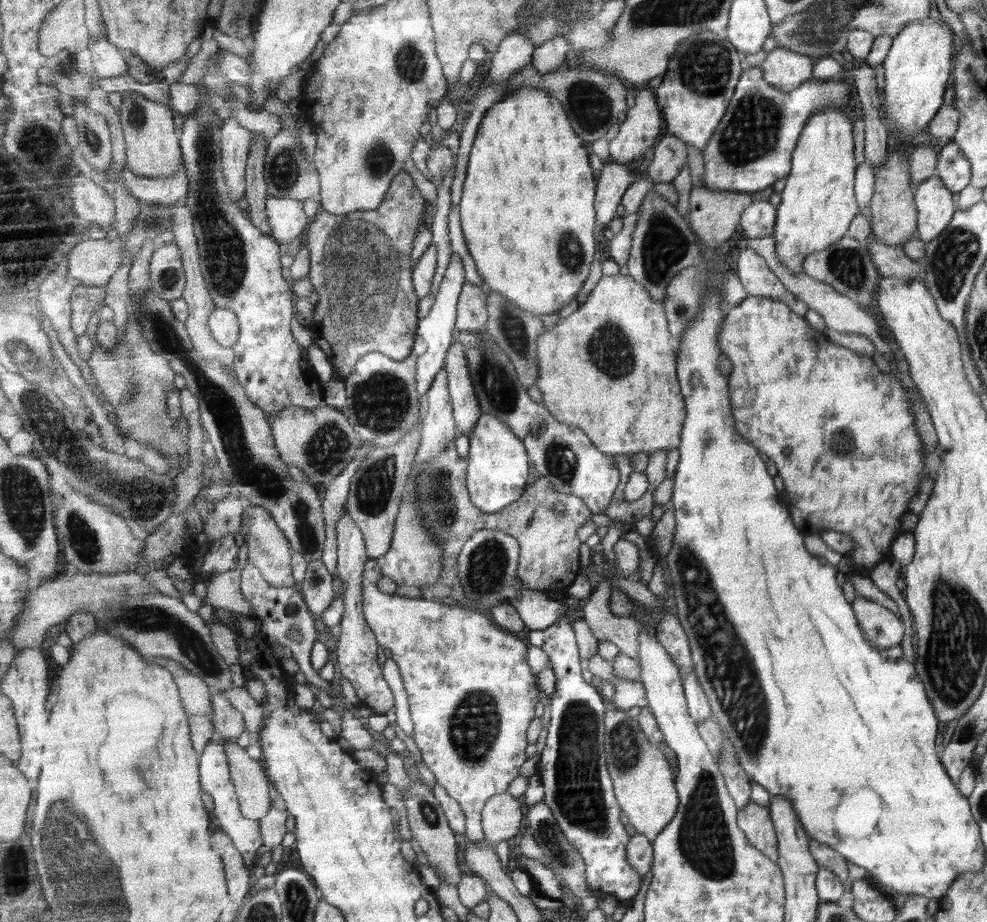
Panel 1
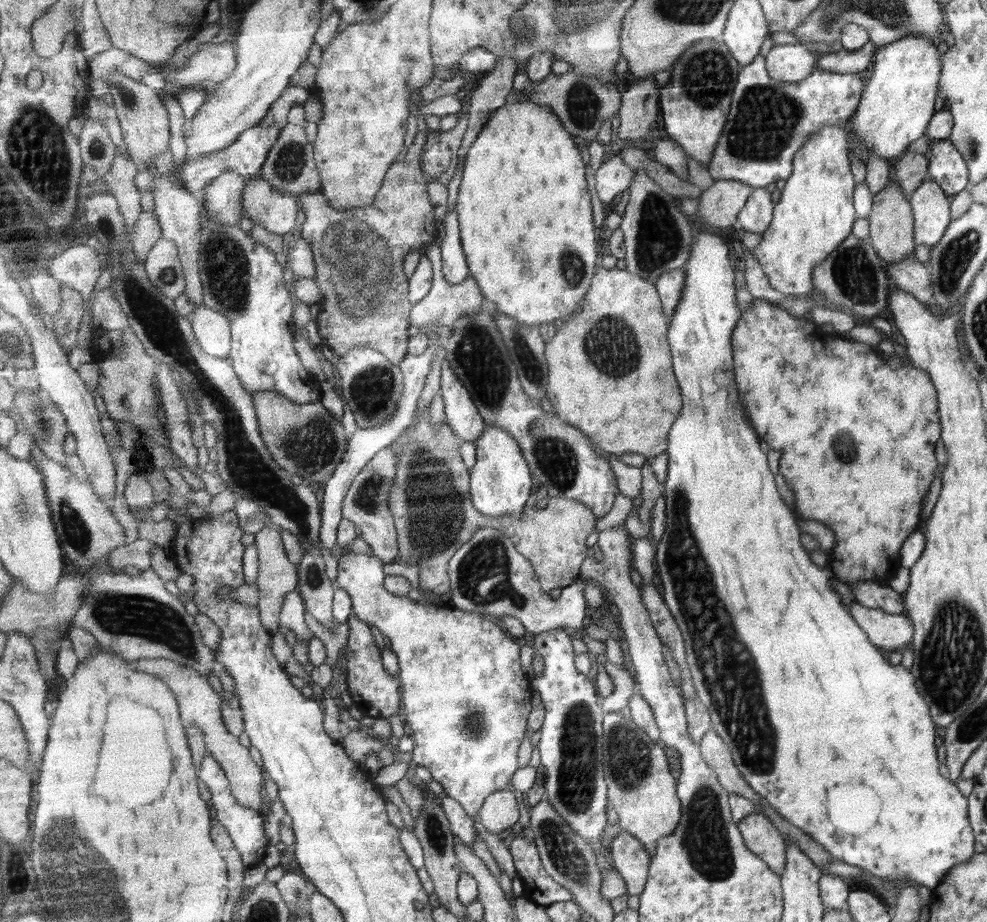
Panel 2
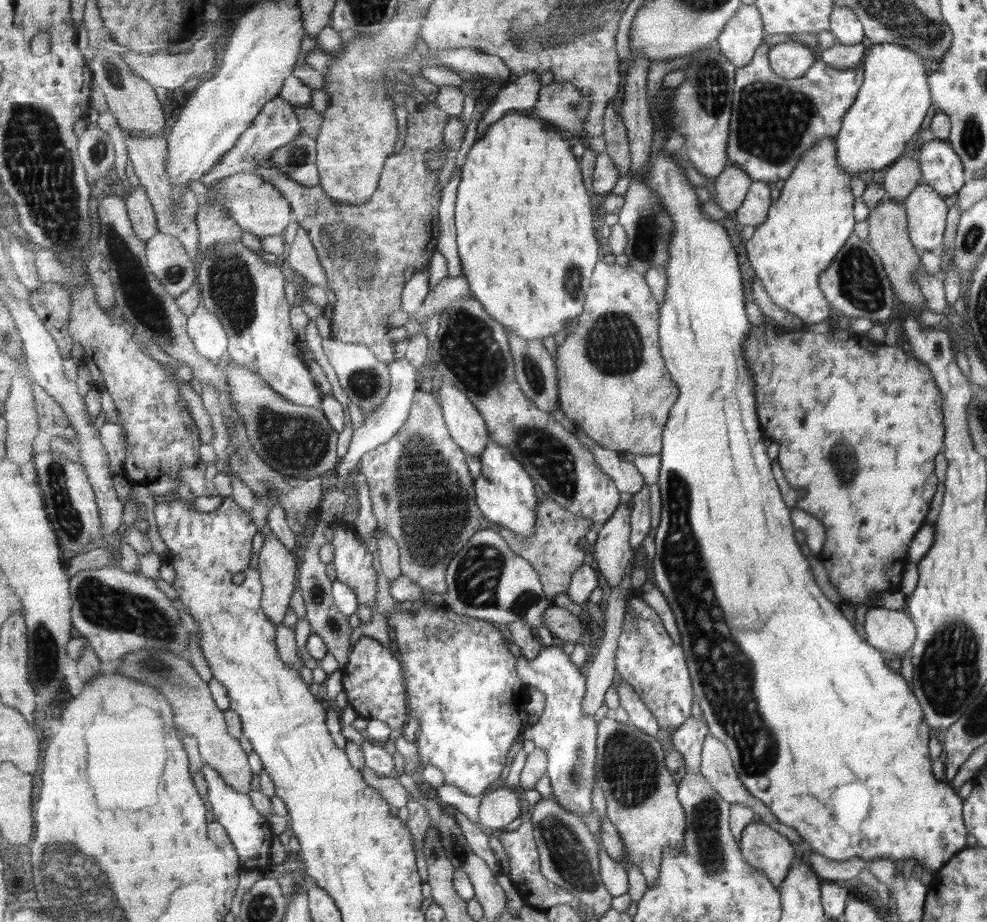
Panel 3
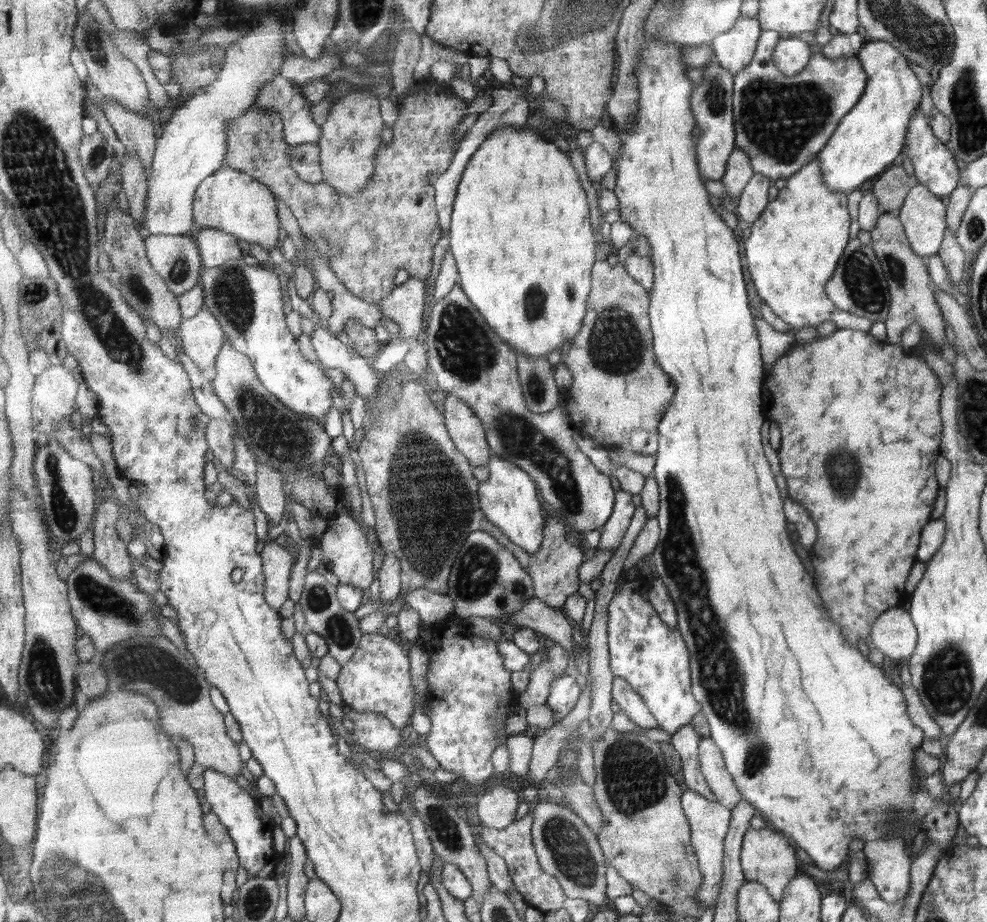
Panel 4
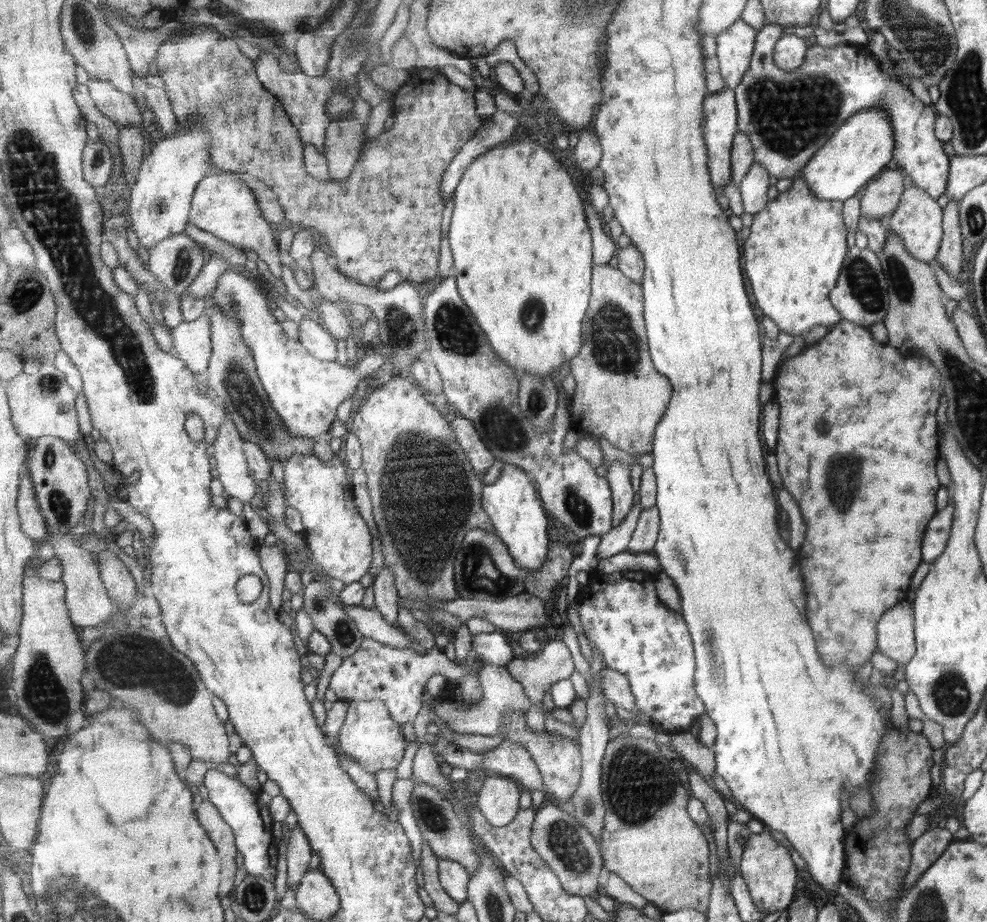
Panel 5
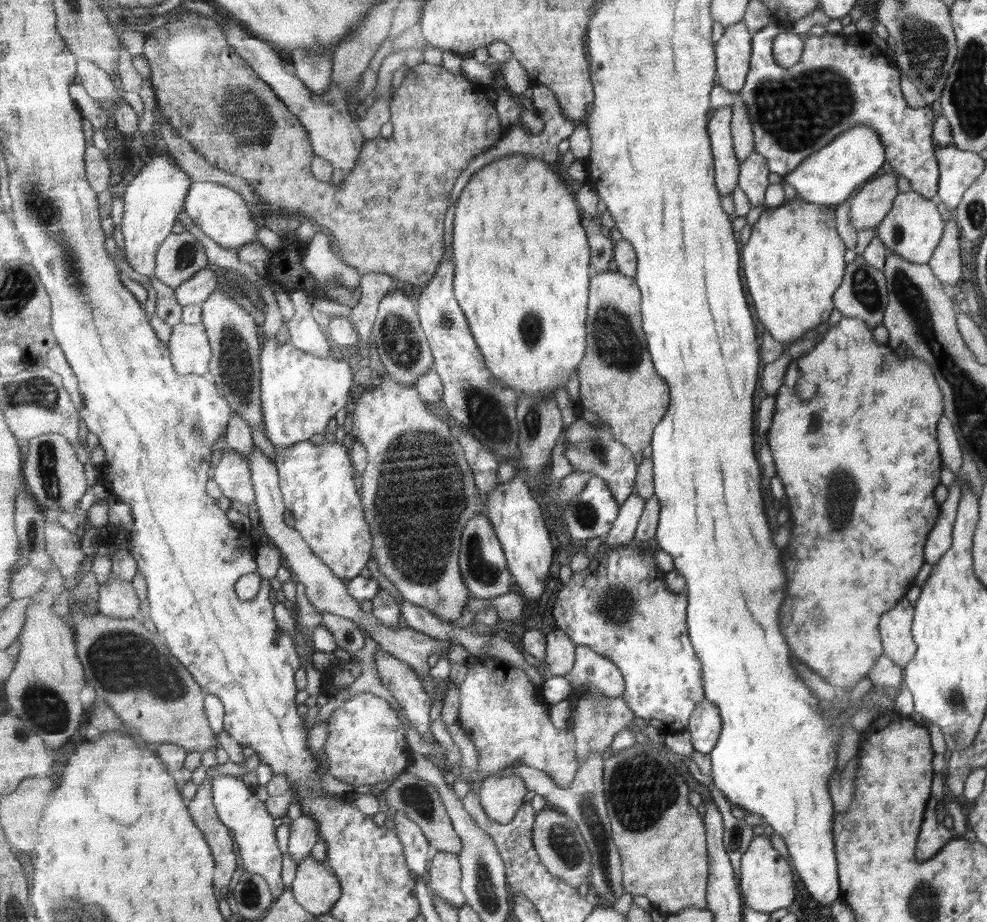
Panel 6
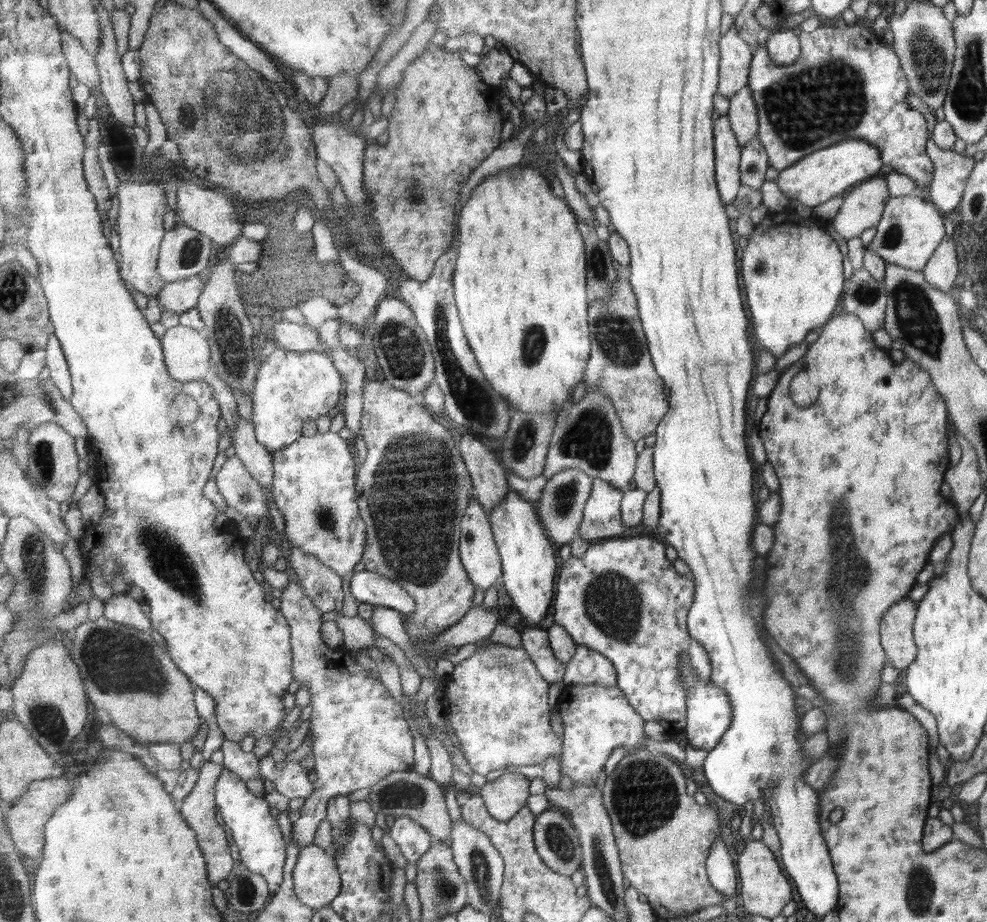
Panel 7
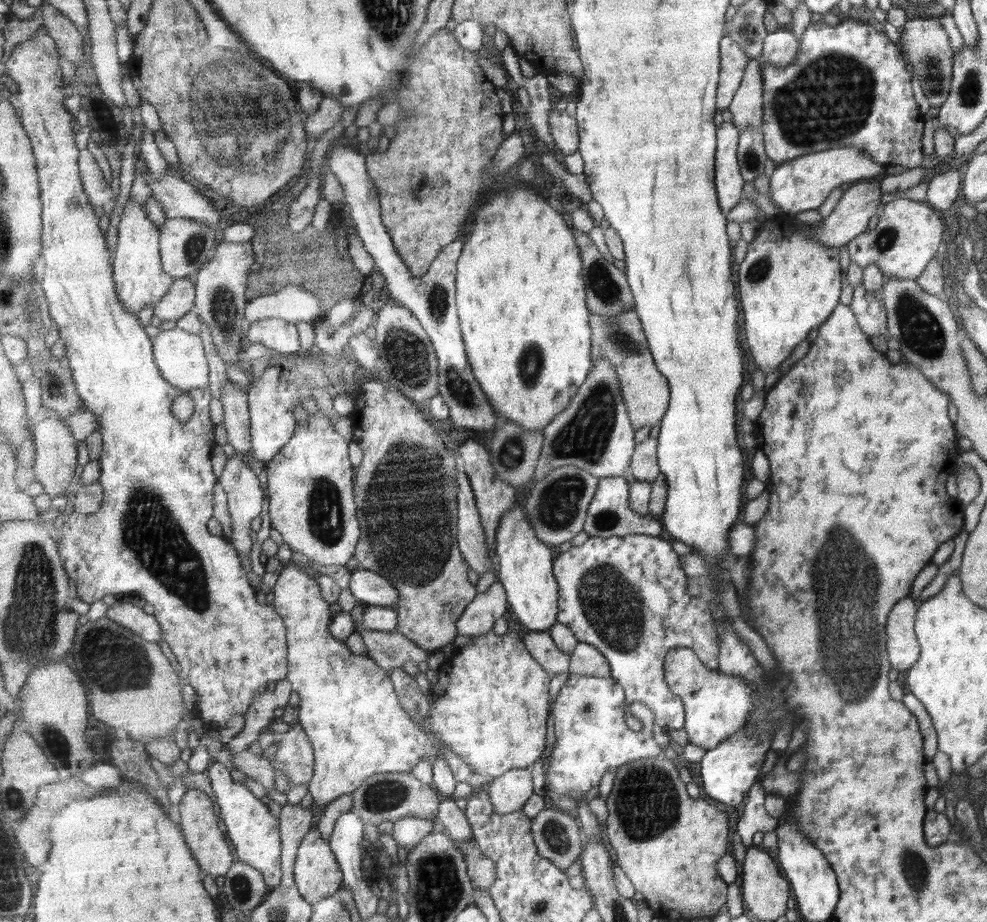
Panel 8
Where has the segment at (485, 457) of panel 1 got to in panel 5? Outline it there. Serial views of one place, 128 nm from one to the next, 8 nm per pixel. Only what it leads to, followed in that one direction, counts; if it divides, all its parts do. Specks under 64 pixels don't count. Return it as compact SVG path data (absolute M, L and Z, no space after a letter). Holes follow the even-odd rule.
M504 463L500 475L491 485L484 485L483 508L490 515L497 534L511 551L512 557L523 570L534 573L546 564L549 544L549 518L541 497L527 478L522 468L511 463Z

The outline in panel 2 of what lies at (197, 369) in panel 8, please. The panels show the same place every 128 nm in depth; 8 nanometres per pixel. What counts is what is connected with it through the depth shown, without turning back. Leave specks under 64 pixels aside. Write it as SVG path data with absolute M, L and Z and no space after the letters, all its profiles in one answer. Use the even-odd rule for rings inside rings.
M204 305L196 308L191 324L203 350L218 358L230 360L231 324L225 315Z

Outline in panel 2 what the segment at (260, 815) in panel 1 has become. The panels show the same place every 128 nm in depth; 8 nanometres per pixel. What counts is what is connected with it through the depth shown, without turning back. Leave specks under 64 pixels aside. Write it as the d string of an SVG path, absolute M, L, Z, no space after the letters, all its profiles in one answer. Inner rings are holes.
M141 658L134 667L137 670L159 676L163 682L167 683L167 686L171 687L178 698L182 719L185 722L191 721L204 730L208 752L219 761L223 770L226 771L227 779L230 779L232 794L239 800L239 803L243 804L243 807L260 812L261 806L263 806L261 784L263 784L266 774L251 756L251 748L243 746L239 742L239 738L231 734L231 731L226 727L226 722L222 717L224 700L211 688L211 684L207 682L207 677L199 674L190 666L185 666L181 662L175 662L175 660L168 658Z

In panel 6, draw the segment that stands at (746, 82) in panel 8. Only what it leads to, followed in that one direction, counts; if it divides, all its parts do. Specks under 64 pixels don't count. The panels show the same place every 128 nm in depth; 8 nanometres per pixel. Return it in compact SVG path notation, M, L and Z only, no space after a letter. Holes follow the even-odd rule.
M733 96L730 130L733 134L733 149L739 165L754 152L753 126L743 99Z

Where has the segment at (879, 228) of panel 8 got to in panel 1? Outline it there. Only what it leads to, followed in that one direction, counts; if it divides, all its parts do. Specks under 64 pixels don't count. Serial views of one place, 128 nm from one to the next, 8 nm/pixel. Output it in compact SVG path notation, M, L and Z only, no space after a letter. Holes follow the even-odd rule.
M933 173L913 189L913 204L916 211L918 238L929 242L949 224L956 206L951 200L952 192L943 186Z

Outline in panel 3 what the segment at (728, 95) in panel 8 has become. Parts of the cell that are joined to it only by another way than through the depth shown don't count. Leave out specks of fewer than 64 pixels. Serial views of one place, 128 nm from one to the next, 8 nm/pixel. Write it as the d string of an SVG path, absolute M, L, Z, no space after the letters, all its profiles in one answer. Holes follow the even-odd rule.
M740 4L719 33L717 48L735 68L739 68L748 64L765 34L757 7L754 4Z

